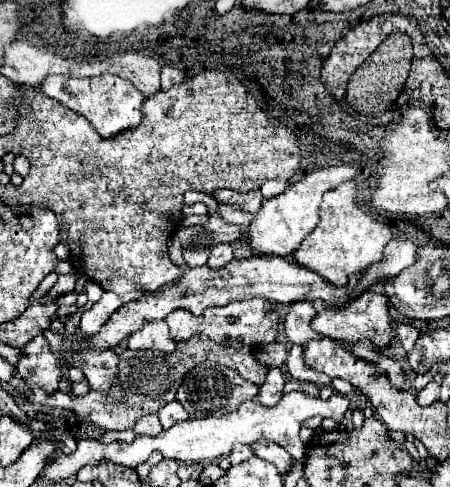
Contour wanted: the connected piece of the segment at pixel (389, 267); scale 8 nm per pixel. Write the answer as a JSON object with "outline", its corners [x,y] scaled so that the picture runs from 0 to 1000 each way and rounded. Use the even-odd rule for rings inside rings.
{"outline":[[[884,485],[871,497],[862,497],[849,538],[836,538],[818,554],[822,554],[822,563],[876,563],[876,567],[884,567],[898,550],[907,550],[924,538],[924,522],[929,522],[929,505],[916,493]]]}

